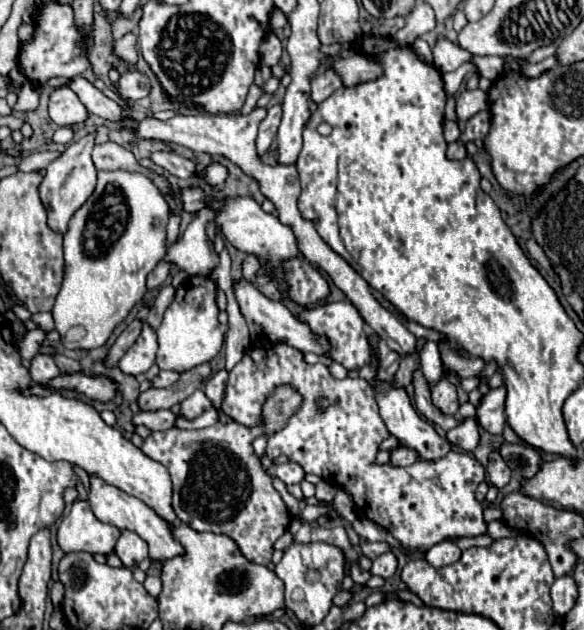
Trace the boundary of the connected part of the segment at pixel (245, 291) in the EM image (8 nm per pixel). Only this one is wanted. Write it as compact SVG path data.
M245 279L233 283L233 293L237 297L237 303L241 307L241 313L243 317L247 319L247 325L249 325L249 331L251 331L251 339L253 339L253 345L259 345L259 337L263 341L263 335L265 335L265 341L267 343L287 343L291 347L297 347L299 351L303 353L317 353L319 357L325 357L329 359L329 341L327 337L315 337L315 333L309 329L307 323L299 321L287 307L285 303L279 303L279 301L271 301L267 299L265 295L259 295L257 287L253 287L251 283L247 283Z

